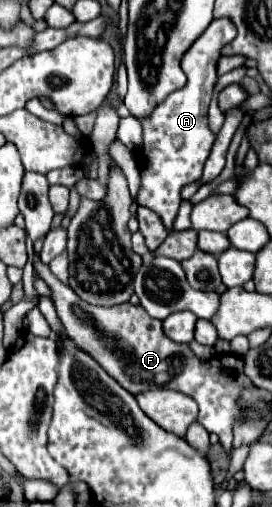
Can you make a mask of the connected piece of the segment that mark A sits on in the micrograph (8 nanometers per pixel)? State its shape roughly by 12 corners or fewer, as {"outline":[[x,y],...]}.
{"outline":[[227,18],[183,54],[187,86],[141,120],[137,204],[173,230],[215,134],[207,108]]}

